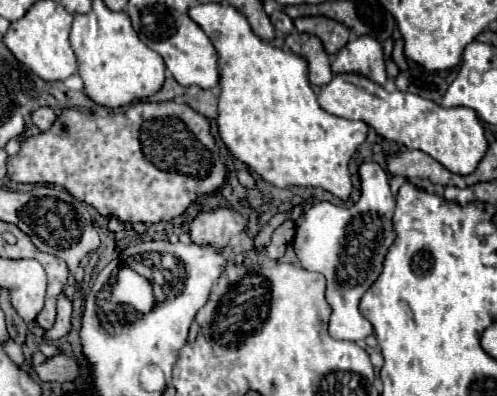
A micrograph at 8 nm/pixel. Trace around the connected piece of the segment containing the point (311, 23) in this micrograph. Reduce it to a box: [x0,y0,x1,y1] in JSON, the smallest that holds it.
[295,16,349,56]

